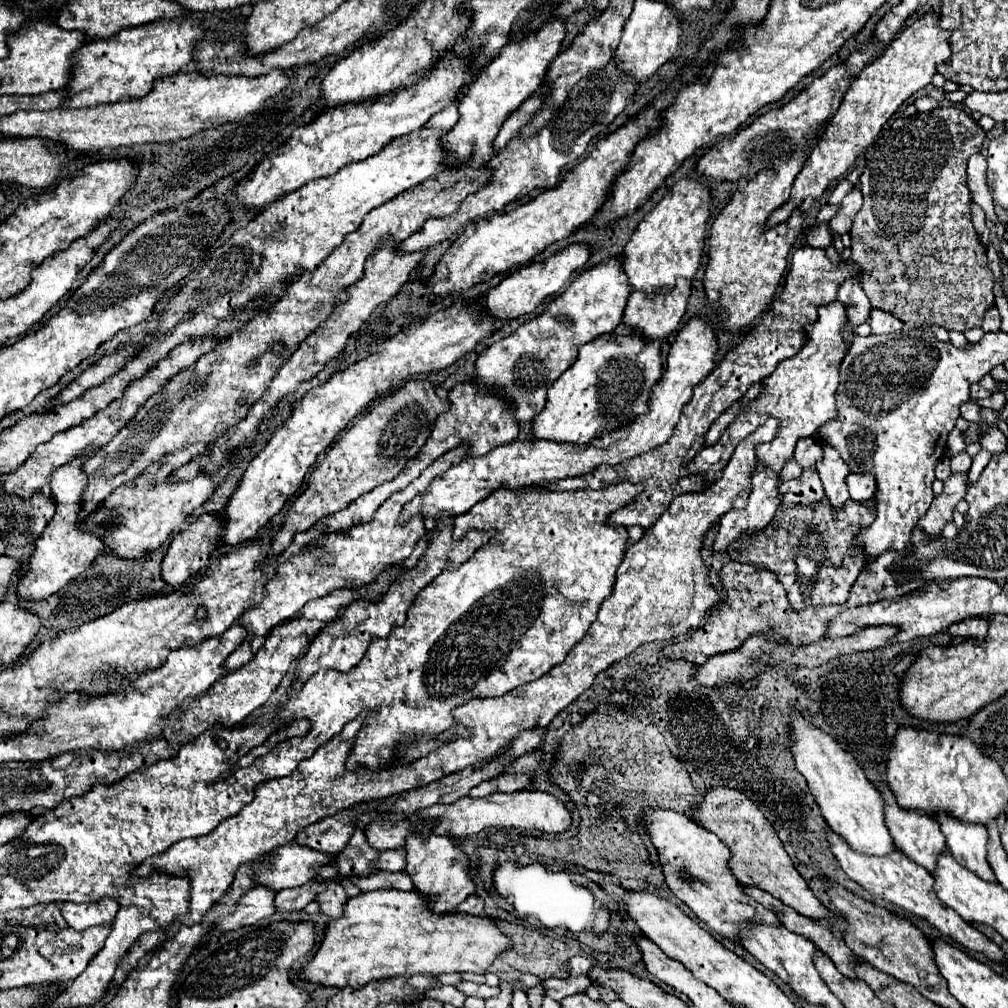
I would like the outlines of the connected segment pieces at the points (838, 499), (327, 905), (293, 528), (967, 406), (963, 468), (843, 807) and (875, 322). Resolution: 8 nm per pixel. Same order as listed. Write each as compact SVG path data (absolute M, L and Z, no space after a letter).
M823 445L823 459L817 465L817 473L823 481L829 505L833 509L841 509L849 499L847 485L845 485L845 477L849 475L849 469L845 461L839 457L839 453L829 449L829 445Z
M329 883L323 893L317 895L317 901L321 903L321 911L327 913L331 919L339 919L343 915L343 905L347 903L349 895L339 883Z
M409 379L403 387L389 393L379 405L371 407L361 419L353 423L327 451L323 463L315 467L307 481L307 489L297 495L279 533L271 541L271 557L283 553L295 533L307 531L321 519L341 511L359 495L373 491L377 485L397 477L409 459L413 459L427 441L435 419L449 409L449 399L439 395L439 389L423 379Z
M967 401L961 405L960 415L965 419L971 419L971 421L979 421L979 407L973 401Z
M965 451L955 455L955 457L951 457L951 469L953 469L953 473L967 473L969 467L971 467L971 457Z
M791 713L791 733L791 751L795 757L795 765L807 779L809 789L819 803L829 827L861 855L883 857L897 851L895 841L885 825L885 801L881 799L875 785L865 777L855 757L843 751L833 737L813 727L799 713Z
M873 309L871 311L869 325L871 325L871 333L873 335L895 333L895 331L901 331L901 327L903 327L903 323L897 317L891 317L887 311L881 311L881 309Z

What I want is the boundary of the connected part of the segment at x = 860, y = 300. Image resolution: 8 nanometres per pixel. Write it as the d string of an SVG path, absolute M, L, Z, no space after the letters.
M845 281L837 291L837 299L845 305L845 311L847 311L847 325L843 327L841 335L847 343L851 343L851 339L853 339L851 329L855 329L867 321L871 303L869 303L863 287L859 285L859 281Z

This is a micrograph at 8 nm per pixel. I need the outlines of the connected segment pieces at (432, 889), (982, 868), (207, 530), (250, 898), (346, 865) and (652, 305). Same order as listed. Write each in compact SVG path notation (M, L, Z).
M431 833L427 839L421 839L419 835L411 835L407 837L405 849L407 849L405 871L411 875L417 891L431 899L431 907L435 911L439 913L455 911L459 903L463 903L469 895L475 893L475 881L469 875L471 859L451 837Z
M937 817L951 855L959 865L981 877L983 881L997 881L995 873L987 861L989 833L985 825L963 825L957 821L947 821L947 817Z
M205 513L201 515L189 529L185 529L183 533L177 533L175 539L171 541L171 545L167 547L167 553L163 557L163 579L165 583L179 587L183 585L193 573L205 569L209 565L209 557L213 553L213 547L221 541L221 529L223 529L223 521L219 515L215 513Z
M261 885L251 889L251 891L247 891L241 897L235 913L231 913L231 917L223 917L223 921L217 923L217 929L233 931L233 929L239 929L239 927L245 927L245 925L253 925L259 919L273 915L277 911L275 895L277 893L273 889L261 887Z
M357 829L347 843L347 847L341 851L343 857L335 861L335 865L327 865L323 873L319 873L319 879L333 879L333 877L365 877L375 871L375 861L379 859L379 851L367 843L365 831Z
M681 279L667 297L657 295L655 301L647 301L643 293L631 293L623 313L623 323L647 339L667 339L677 331L685 315L689 291L691 285Z

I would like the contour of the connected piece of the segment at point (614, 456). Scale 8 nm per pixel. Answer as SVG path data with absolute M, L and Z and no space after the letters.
M693 317L677 333L671 345L663 379L659 381L659 385L655 385L655 391L651 393L651 411L639 417L639 421L635 421L631 429L619 429L619 433L603 433L603 437L599 437L599 441L591 441L591 445L559 445L553 441L513 441L497 449L491 449L487 455L479 459L467 457L457 465L449 467L449 471L445 471L443 475L435 477L423 495L417 495L413 501L409 501L399 517L399 523L403 525L407 519L415 515L435 521L457 517L461 513L467 513L475 503L483 501L497 489L525 489L529 485L559 481L565 477L581 477L585 473L595 471L599 465L619 465L619 461L631 459L665 443L679 421L683 405L691 399L693 387L713 371L715 353L717 341L711 327L705 325L701 317Z

